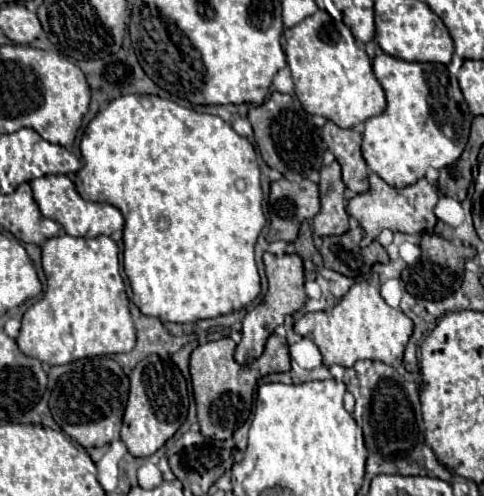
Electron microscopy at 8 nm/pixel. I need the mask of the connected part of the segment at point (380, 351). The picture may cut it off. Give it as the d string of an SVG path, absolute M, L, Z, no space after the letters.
M376 277L370 281L354 283L342 301L338 301L338 305L334 305L330 311L306 313L294 323L294 331L318 345L324 359L322 363L326 367L334 363L352 367L358 359L372 359L400 367L406 343L412 335L412 319L406 317L400 309L386 305L386 301L380 297L380 281Z

